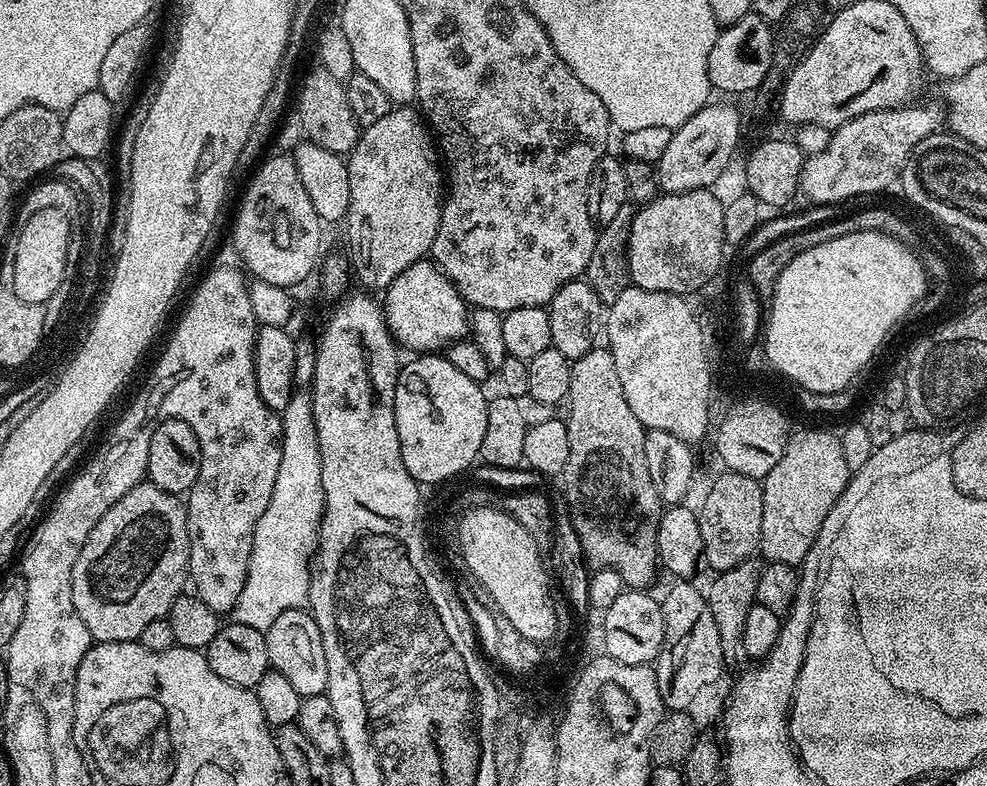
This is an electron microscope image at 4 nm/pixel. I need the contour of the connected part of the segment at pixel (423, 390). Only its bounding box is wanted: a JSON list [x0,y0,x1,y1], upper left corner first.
[394,354,489,486]

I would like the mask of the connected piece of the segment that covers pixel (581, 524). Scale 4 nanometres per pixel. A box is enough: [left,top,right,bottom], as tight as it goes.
[562,346,662,589]

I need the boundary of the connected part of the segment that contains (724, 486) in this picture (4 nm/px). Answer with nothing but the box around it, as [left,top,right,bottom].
[698,470,764,573]

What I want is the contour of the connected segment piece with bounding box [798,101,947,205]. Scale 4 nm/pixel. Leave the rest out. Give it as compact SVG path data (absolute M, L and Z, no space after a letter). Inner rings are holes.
M939 101L928 106L901 106L886 110L870 111L851 119L832 132L831 141L822 154L809 156L805 159L803 172L800 175L799 193L810 200L813 205L842 204L844 200L880 192L899 181L901 170L912 156L913 148L923 138L941 131L947 121L945 105Z

